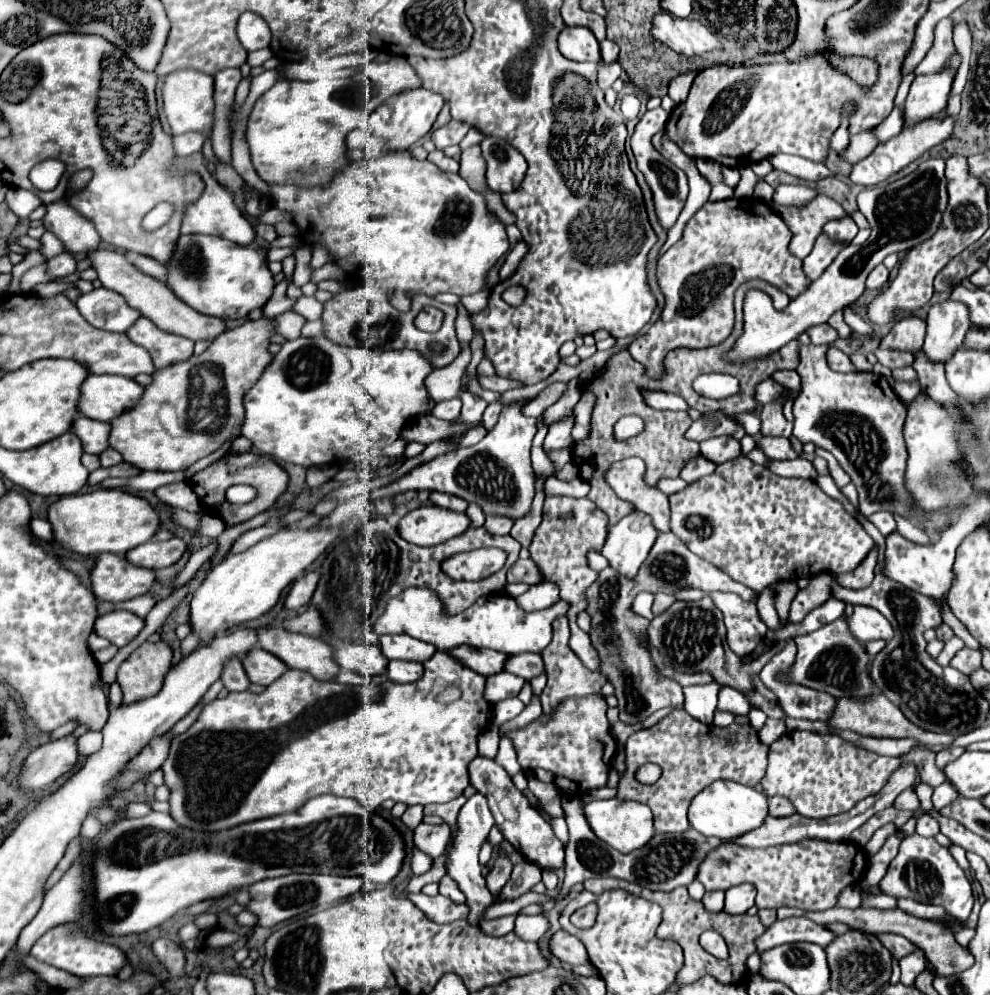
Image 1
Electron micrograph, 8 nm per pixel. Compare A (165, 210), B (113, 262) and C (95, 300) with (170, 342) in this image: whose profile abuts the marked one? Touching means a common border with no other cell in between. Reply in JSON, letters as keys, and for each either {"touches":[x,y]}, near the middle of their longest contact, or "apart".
{"A":"apart","B":{"touches":[165,330]},"C":{"touches":[132,323]}}

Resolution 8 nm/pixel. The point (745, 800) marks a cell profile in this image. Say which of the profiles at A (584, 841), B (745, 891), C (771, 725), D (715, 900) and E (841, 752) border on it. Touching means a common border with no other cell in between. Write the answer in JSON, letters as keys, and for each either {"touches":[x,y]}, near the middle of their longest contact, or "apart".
{"A":{"touches":[706,835]},"B":"apart","C":"apart","D":"apart","E":{"touches":[763,792]}}

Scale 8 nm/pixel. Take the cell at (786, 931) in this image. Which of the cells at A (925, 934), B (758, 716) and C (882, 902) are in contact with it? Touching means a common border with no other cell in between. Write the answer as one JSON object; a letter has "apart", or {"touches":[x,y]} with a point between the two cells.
{"A":{"touches":[802,916]},"B":"apart","C":"apart"}

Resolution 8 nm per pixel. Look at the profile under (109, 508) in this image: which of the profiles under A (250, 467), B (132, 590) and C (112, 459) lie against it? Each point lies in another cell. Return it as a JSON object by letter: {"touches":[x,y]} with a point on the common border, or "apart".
{"A":"apart","B":{"touches":[110,552]},"C":"apart"}

